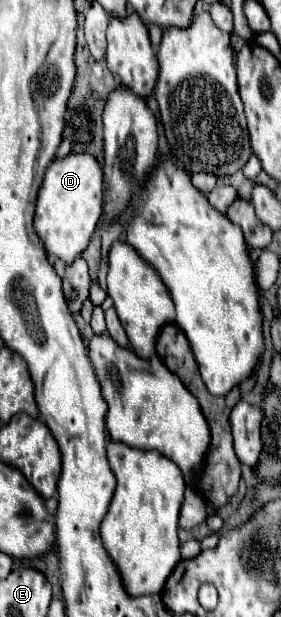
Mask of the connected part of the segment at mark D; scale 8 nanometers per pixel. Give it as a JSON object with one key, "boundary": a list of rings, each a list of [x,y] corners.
{"boundary":[[[69,153],[63,159],[55,159],[43,175],[43,183],[37,193],[35,225],[33,225],[47,255],[49,257],[55,255],[57,259],[61,259],[65,263],[71,263],[75,257],[79,257],[81,251],[89,245],[91,235],[95,233],[97,223],[101,219],[101,213],[103,213],[103,169],[95,161],[95,157],[89,153]]]}

